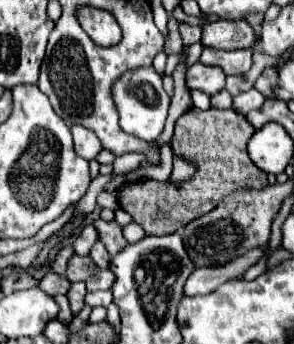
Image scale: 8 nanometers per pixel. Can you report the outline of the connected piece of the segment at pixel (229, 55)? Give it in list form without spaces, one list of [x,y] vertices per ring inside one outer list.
[[[204,46],[200,62],[206,66],[218,66],[224,74],[244,74],[252,66],[252,50],[214,50]]]

